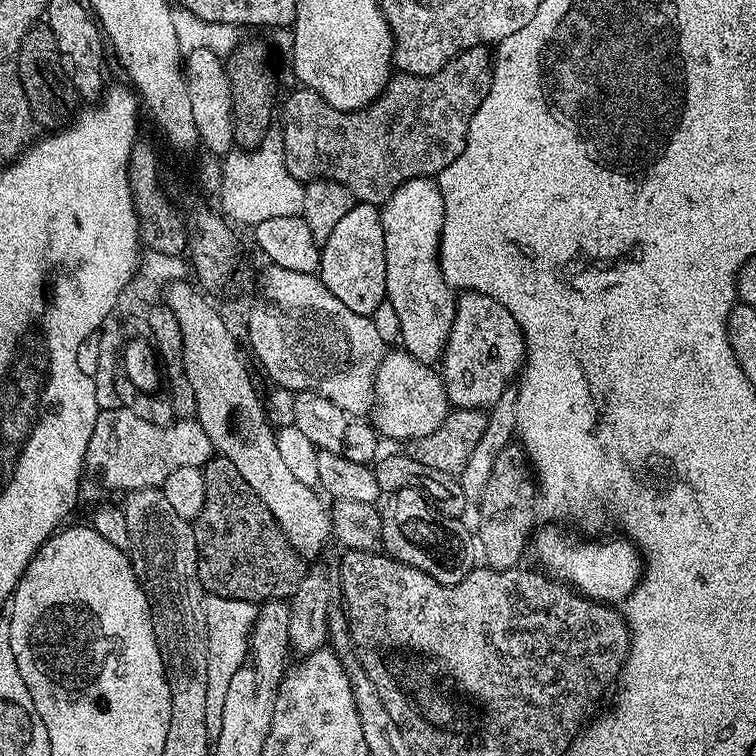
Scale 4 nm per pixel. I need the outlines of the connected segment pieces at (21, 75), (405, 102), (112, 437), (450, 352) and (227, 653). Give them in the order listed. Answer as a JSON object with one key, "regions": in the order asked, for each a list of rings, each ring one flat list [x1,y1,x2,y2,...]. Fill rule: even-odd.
{"regions":[[[38,22,24,35,16,61,18,62,18,78,22,82,22,90,26,90,26,102,30,102,33,121,37,125,45,124,48,130,56,130,67,125,77,111,78,103,76,104,76,100,78,101,78,93,76,87,72,85,72,79,68,77,65,65,61,63,58,42,48,28,47,23]],[[481,46,478,48,471,48,470,50,466,50,465,52,460,52,458,55,456,55,450,62,446,62,446,66,442,66,442,70,438,70,434,74,430,74,429,76,406,76,403,74,396,74,389,79,388,85,384,87,383,92,380,93,380,97,378,97,372,104,368,104,365,106,365,108,360,108,357,112,343,112,342,110,338,110,334,106,330,106,325,100,321,98,321,96,317,92,311,92,310,89,305,88,303,86,297,87,295,90,297,92,292,92,289,94,288,97,283,97,282,100,282,111,279,113,278,116,278,131,280,134,280,137,282,138,282,142,284,143,284,158,285,158,285,164,287,166,287,170,289,170,290,173,294,174,295,177,299,178,301,182,311,182,314,180,336,180,339,184,344,184,347,186,349,190,351,190,353,197,359,203,361,204,374,204,377,206,383,206,384,203,386,203,387,200,389,200,390,197,394,194,394,190,398,186,402,186,404,183,406,183,407,180,413,180,414,178,418,178,419,176,426,176,429,178,435,177,438,173,443,170,446,166,450,166,450,162,454,162,454,158,458,158,462,154,462,150,466,146,466,142,468,141,468,131,470,130,470,122,474,118,474,114,478,110,478,106,482,106,482,102,486,98,486,94,490,90,490,86,492,85,492,66,494,63,494,56,491,51,487,47]],[[123,406,119,408,105,408,101,410,96,419,94,434,90,434,90,446,86,450,84,459,85,469,89,473,104,479,104,484,108,488,121,488,121,493,127,494,134,490,143,488,160,488,182,466,189,464,195,468,203,468,214,455,212,442,206,430,195,418,180,418,171,426,148,422,146,418,138,418]],[[465,291,456,302,456,317,444,347,443,364,444,389,453,409,490,409,526,364,524,335,514,314,486,294]],[[211,594,204,597,204,617,208,631,208,669,206,670,206,734,215,742,222,734,222,706,230,678,249,659,252,628,256,624,258,608,253,601,222,598]]]}

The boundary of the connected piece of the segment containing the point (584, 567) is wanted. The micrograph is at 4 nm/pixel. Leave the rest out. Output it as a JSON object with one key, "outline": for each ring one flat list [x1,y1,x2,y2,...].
{"outline":[[544,528,539,532,540,529,534,536,534,548,536,544,536,552,545,564,543,567,553,568,548,570,563,578,589,599,622,602,639,584,642,575,642,553,631,540,619,538,620,540,604,540,601,544,572,544,571,538,560,536,556,528]]}

